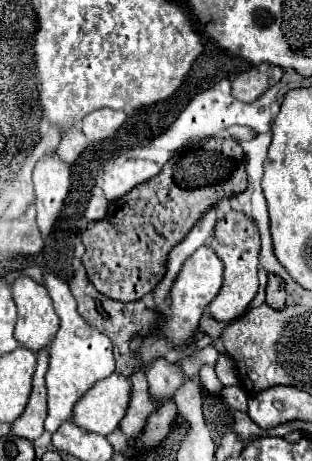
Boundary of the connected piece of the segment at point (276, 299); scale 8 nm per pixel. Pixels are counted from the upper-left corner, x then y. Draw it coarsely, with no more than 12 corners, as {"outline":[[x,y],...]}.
{"outline":[[270,274],[266,304],[274,310],[284,308],[286,292],[282,280]]}

